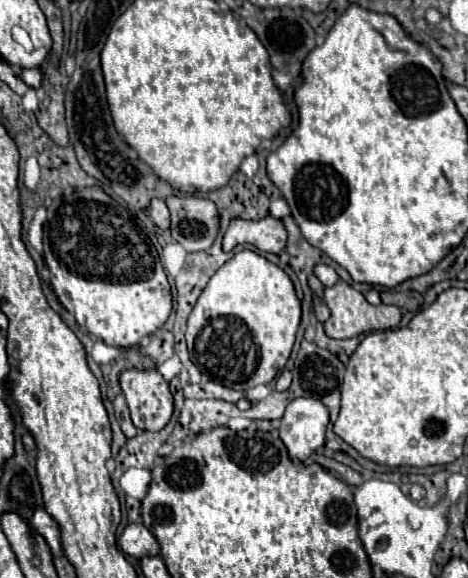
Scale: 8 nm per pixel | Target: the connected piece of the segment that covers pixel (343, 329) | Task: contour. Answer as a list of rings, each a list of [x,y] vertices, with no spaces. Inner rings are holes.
[[[338,281],[334,287],[328,287],[324,291],[324,301],[330,309],[330,319],[324,323],[326,335],[334,339],[348,339],[370,331],[382,331],[382,329],[394,329],[400,323],[400,309],[394,305],[370,305],[364,295],[356,289],[352,289],[346,281]]]

